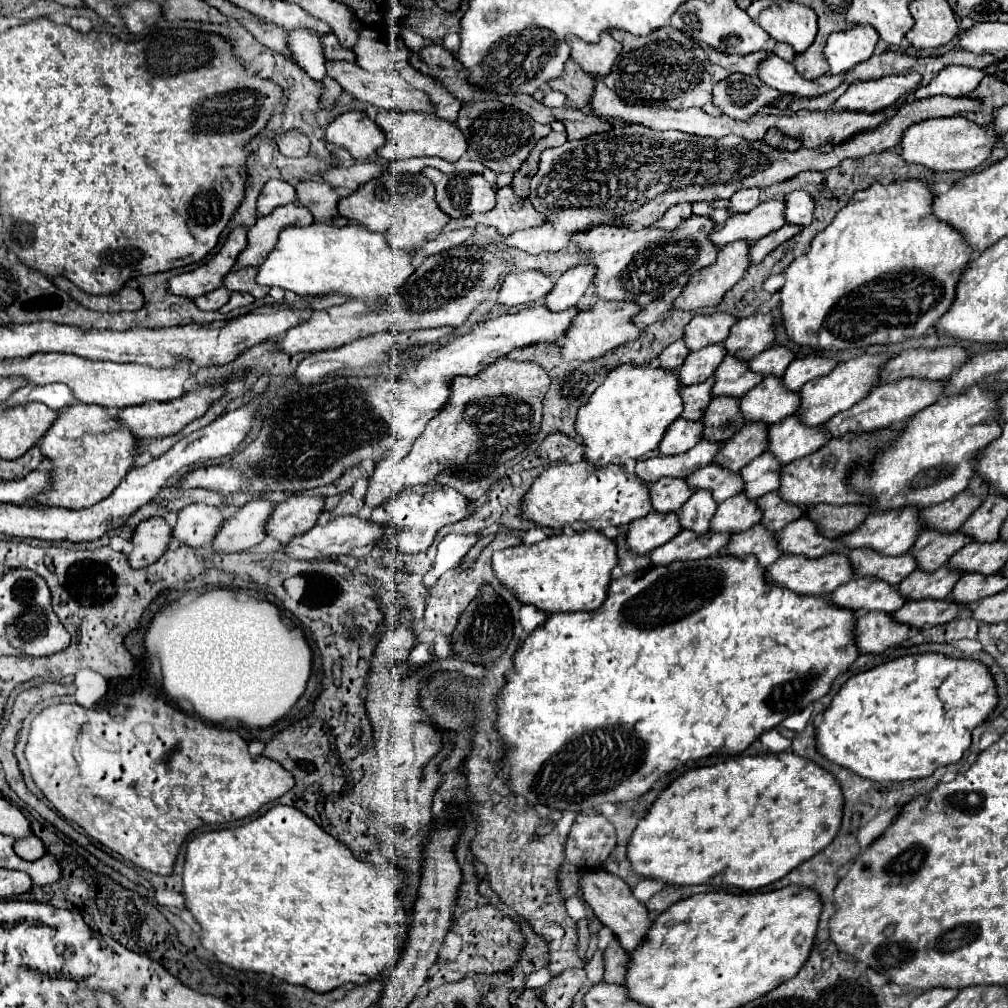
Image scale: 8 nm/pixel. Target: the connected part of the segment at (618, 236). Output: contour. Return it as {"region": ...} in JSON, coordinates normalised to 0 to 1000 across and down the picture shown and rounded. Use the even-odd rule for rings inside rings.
{"region":[[[685,214],[669,228],[637,226],[625,230],[619,224],[591,224],[569,232],[567,244],[579,254],[579,260],[591,264],[587,286],[595,298],[627,298],[641,304],[655,296],[655,286],[663,290],[671,282],[679,284],[688,270],[708,260],[712,246],[702,238],[706,226],[708,220],[700,214]]]}

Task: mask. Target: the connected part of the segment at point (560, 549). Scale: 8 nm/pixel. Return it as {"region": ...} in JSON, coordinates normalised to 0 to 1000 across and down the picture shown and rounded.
{"region":[[[593,526],[554,530],[534,540],[500,544],[488,552],[488,562],[494,575],[504,581],[518,599],[530,599],[544,609],[595,603],[601,595],[607,563],[611,560],[611,538]]]}

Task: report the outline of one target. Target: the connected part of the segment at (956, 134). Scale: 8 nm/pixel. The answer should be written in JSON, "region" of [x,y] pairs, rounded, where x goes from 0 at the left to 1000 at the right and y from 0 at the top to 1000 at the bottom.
{"region":[[[944,115],[944,117],[923,117],[923,119],[915,119],[907,125],[903,125],[893,141],[893,155],[899,161],[911,161],[917,163],[923,169],[966,169],[968,165],[972,165],[984,151],[984,147],[988,145],[988,137],[986,133],[982,133],[982,129],[968,125],[966,121],[962,121],[960,117],[954,115]]]}

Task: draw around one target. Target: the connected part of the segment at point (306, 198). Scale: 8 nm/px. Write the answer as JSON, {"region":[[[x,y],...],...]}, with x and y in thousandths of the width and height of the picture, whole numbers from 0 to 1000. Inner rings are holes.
{"region":[[[302,179],[294,183],[294,196],[300,204],[308,206],[313,218],[327,218],[333,212],[335,192],[331,187],[319,179]]]}

